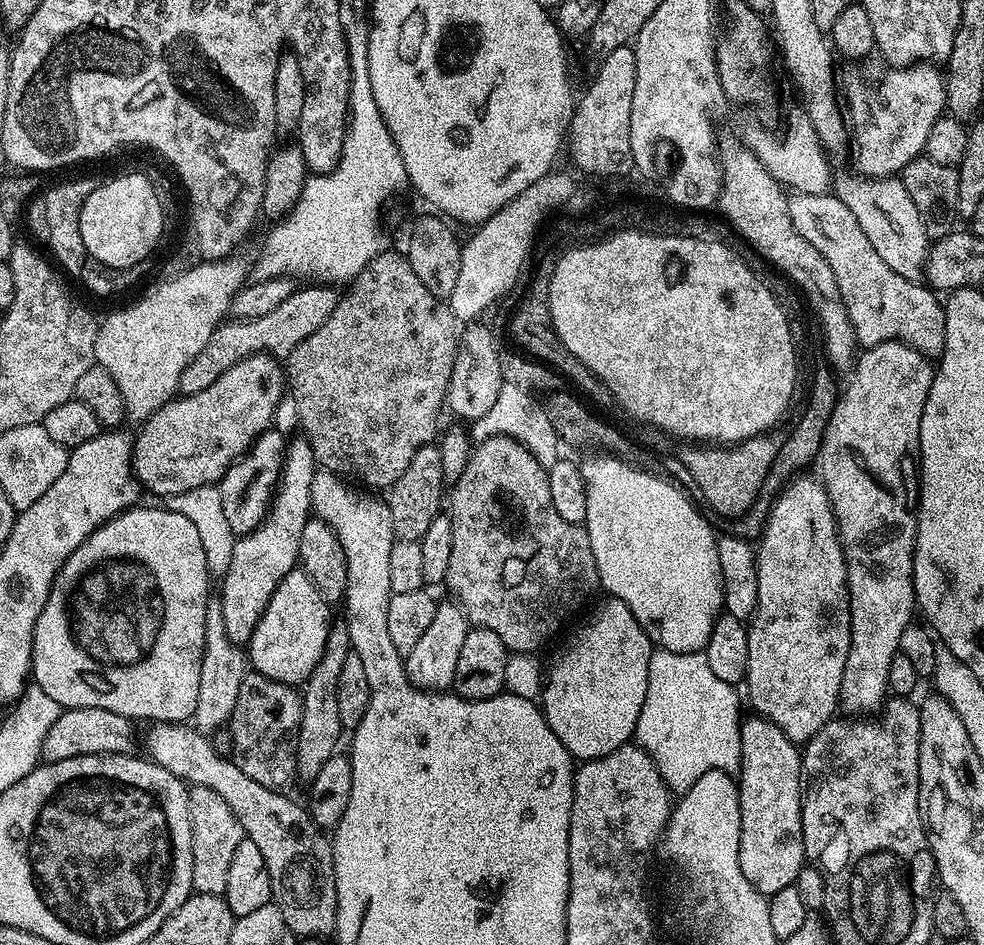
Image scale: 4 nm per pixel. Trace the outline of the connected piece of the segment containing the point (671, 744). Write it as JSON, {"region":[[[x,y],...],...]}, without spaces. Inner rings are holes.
{"region":[[[656,648],[650,658],[646,702],[638,714],[635,743],[656,764],[669,792],[682,794],[710,770],[740,771],[740,696],[737,685],[722,682],[710,670],[703,652],[671,652]]]}

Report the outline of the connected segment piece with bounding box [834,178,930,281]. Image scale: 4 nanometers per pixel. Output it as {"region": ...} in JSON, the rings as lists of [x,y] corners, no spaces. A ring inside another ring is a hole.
{"region":[[[855,178],[856,180],[837,179],[834,184],[834,194],[846,206],[850,206],[850,214],[858,218],[858,226],[862,226],[862,234],[870,241],[870,246],[878,253],[878,258],[894,270],[894,274],[902,274],[902,278],[919,281],[924,276],[924,266],[928,263],[928,250],[930,237],[924,223],[922,214],[918,214],[918,206],[914,206],[910,194],[906,194],[906,186],[899,178]]]}

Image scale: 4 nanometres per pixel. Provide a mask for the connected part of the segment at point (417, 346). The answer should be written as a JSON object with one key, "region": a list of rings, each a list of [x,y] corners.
{"region":[[[380,251],[361,270],[355,280],[351,281],[350,287],[347,289],[347,291],[349,290],[348,296],[341,295],[337,299],[334,314],[330,314],[330,318],[326,318],[326,322],[322,322],[322,326],[318,326],[318,330],[314,330],[314,334],[310,334],[310,338],[303,340],[286,357],[286,384],[290,389],[290,400],[292,396],[292,404],[296,407],[296,416],[300,419],[300,428],[304,431],[301,432],[303,439],[307,440],[309,446],[314,450],[317,465],[323,471],[335,472],[345,478],[351,478],[353,481],[361,480],[361,482],[356,482],[372,490],[380,490],[376,488],[391,489],[392,484],[398,482],[398,478],[402,478],[406,466],[410,466],[414,454],[418,454],[418,450],[422,446],[431,444],[437,439],[436,419],[439,418],[440,411],[443,413],[446,408],[448,383],[452,377],[458,343],[458,321],[452,315],[451,308],[441,297],[430,294],[430,290],[426,290],[422,278],[418,278],[418,274],[414,274],[407,255],[400,253],[399,256],[396,252],[388,251]]]}

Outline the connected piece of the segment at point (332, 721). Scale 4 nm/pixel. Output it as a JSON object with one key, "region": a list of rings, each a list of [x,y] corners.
{"region":[[[344,618],[329,623],[326,634],[326,646],[322,646],[322,658],[318,658],[318,666],[310,670],[310,678],[302,685],[302,718],[298,730],[298,746],[296,747],[296,774],[301,781],[310,782],[322,770],[322,766],[331,756],[337,755],[340,735],[345,731],[338,718],[338,678],[342,674],[342,666],[346,658],[353,655],[350,642],[350,630]]]}

